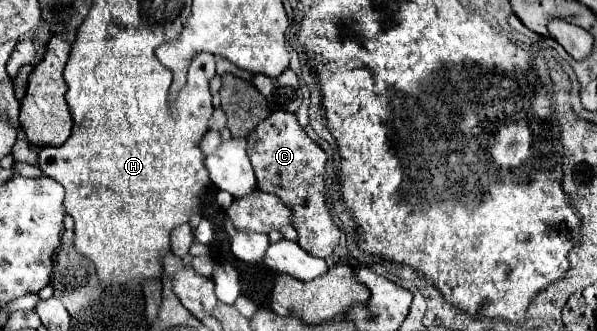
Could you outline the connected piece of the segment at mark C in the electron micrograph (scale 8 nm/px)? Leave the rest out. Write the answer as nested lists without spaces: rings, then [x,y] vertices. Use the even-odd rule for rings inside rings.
[[[271,112],[249,136],[249,158],[263,192],[275,194],[293,212],[291,226],[297,230],[299,246],[317,258],[329,258],[339,242],[339,228],[331,222],[325,204],[327,154],[301,130],[293,112]]]

